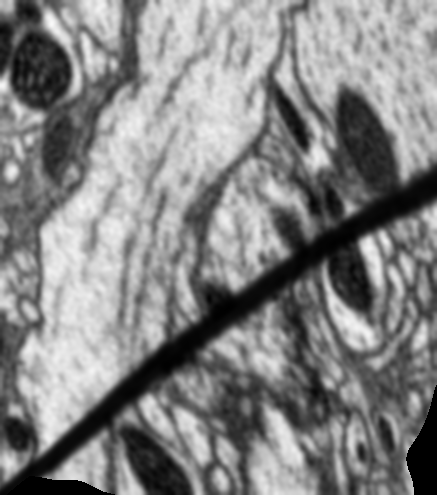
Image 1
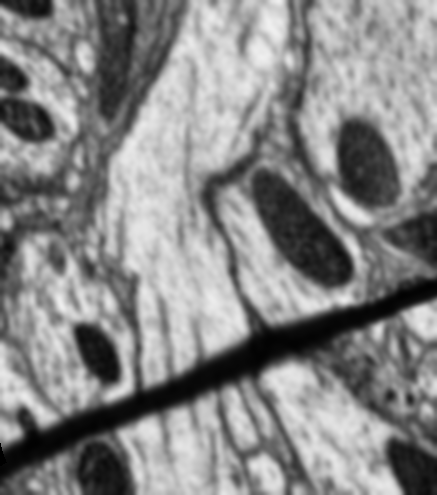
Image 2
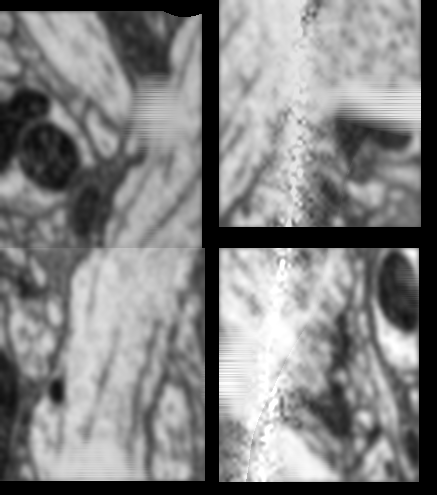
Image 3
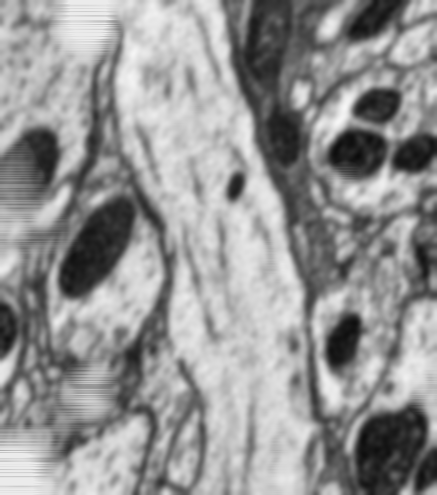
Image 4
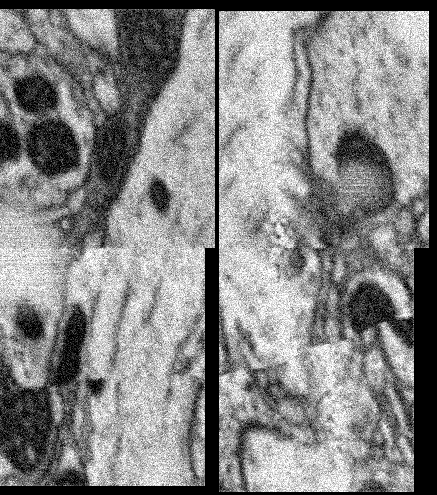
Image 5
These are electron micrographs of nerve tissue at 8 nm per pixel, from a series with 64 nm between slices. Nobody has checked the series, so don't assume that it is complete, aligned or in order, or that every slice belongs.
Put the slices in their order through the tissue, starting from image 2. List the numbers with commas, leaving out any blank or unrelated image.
2, 4, 5, 3, 1

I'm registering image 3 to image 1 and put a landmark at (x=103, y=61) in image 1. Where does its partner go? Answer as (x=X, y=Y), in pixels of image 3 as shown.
(x=114, y=141)

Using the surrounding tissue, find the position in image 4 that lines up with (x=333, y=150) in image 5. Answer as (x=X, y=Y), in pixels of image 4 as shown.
(x=65, y=141)

